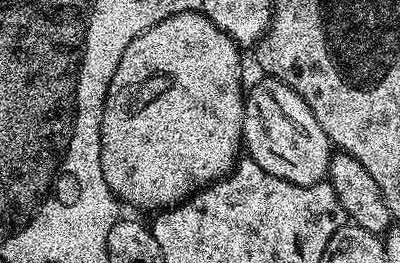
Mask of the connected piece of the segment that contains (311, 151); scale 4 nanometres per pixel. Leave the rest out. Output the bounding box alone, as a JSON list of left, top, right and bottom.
[242,77,334,187]

